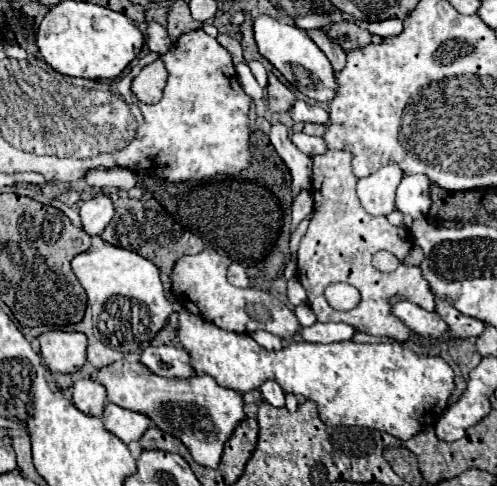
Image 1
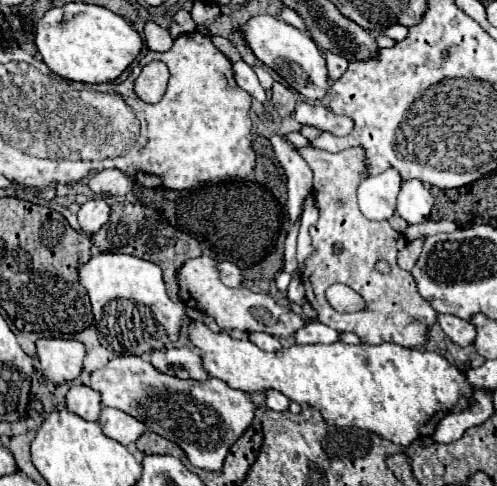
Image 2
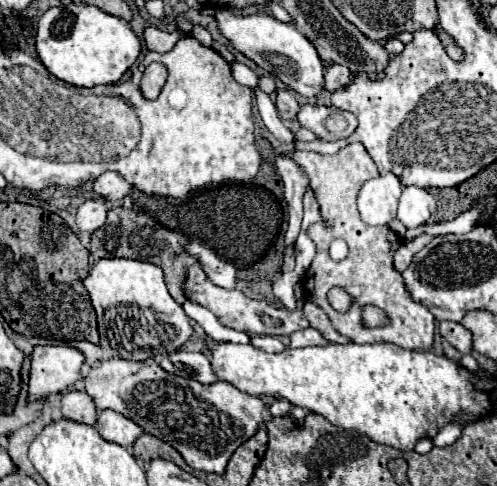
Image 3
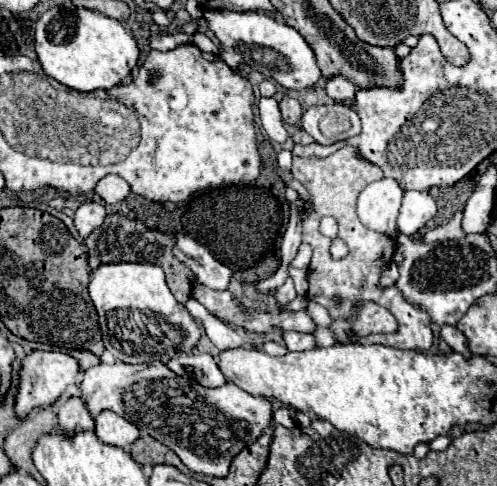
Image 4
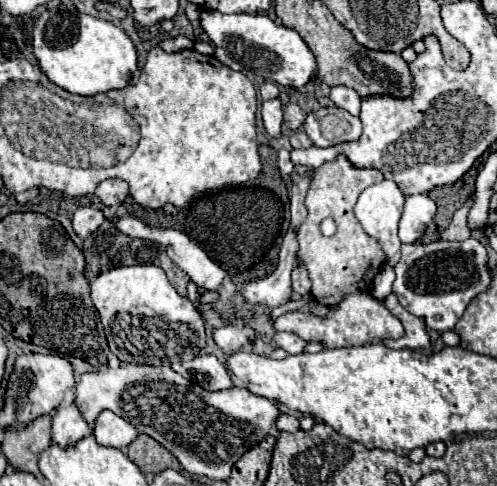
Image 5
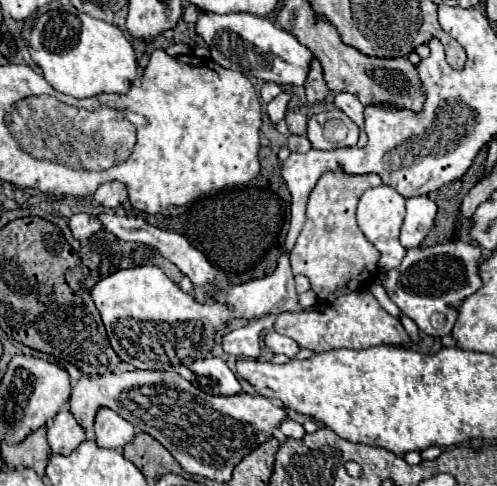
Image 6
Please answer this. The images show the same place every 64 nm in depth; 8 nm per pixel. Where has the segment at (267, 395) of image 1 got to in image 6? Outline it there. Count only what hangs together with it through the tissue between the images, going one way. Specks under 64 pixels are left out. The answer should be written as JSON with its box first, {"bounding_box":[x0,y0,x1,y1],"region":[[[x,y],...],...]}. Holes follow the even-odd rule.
{"bounding_box":[280,420,306,440],"region":[[[284,420],[284,424],[280,424],[280,432],[286,438],[294,438],[294,440],[302,440],[306,436],[306,430],[302,428],[302,424],[298,424],[294,420]]]}

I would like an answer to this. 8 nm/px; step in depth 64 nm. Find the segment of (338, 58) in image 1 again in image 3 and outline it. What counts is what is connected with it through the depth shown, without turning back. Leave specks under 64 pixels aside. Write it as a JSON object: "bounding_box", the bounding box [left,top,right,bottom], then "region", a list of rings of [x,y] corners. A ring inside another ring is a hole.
{"bounding_box":[324,64,350,92],"region":[[[334,64],[334,66],[328,66],[324,70],[324,88],[328,92],[338,92],[338,90],[346,88],[348,84],[350,84],[348,68],[344,68],[340,64]]]}

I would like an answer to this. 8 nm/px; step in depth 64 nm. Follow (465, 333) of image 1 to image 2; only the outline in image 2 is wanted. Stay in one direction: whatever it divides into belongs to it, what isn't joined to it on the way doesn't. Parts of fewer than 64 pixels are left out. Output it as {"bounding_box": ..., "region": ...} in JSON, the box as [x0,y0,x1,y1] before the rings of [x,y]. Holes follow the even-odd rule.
{"bounding_box":[438,316,476,346],"region":[[[438,316],[438,324],[442,328],[442,332],[458,346],[468,346],[474,342],[474,336],[476,336],[476,328],[466,322],[466,320],[460,320],[456,316]]]}

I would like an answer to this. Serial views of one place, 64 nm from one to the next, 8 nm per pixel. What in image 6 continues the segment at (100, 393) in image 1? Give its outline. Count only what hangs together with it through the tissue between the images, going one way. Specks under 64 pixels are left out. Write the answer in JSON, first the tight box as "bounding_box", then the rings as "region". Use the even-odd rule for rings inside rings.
{"bounding_box":[48,408,86,454],"region":[[[62,408],[48,424],[48,446],[52,454],[70,454],[86,440],[84,430],[76,424],[68,408]]]}

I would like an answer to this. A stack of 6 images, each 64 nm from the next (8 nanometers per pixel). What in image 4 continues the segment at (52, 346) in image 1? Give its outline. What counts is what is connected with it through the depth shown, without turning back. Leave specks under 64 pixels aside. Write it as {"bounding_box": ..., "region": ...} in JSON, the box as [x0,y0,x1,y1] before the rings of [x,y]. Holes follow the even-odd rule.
{"bounding_box":[14,350,78,418],"region":[[[34,350],[22,360],[22,368],[20,368],[18,376],[20,378],[18,378],[18,394],[14,400],[14,414],[20,418],[26,418],[36,408],[44,408],[44,406],[50,406],[56,400],[60,400],[66,386],[74,384],[78,380],[78,362],[64,352]]]}

